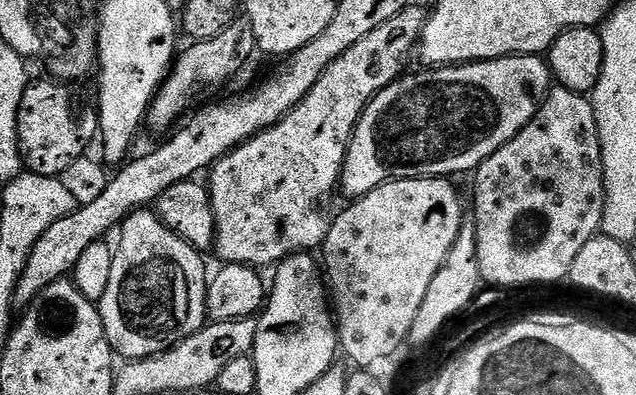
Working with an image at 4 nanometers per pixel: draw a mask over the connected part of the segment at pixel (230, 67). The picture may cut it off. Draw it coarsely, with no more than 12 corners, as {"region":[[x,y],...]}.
{"region":[[236,19],[175,57],[147,110],[166,134],[199,84],[225,84],[257,53],[253,27]]}

